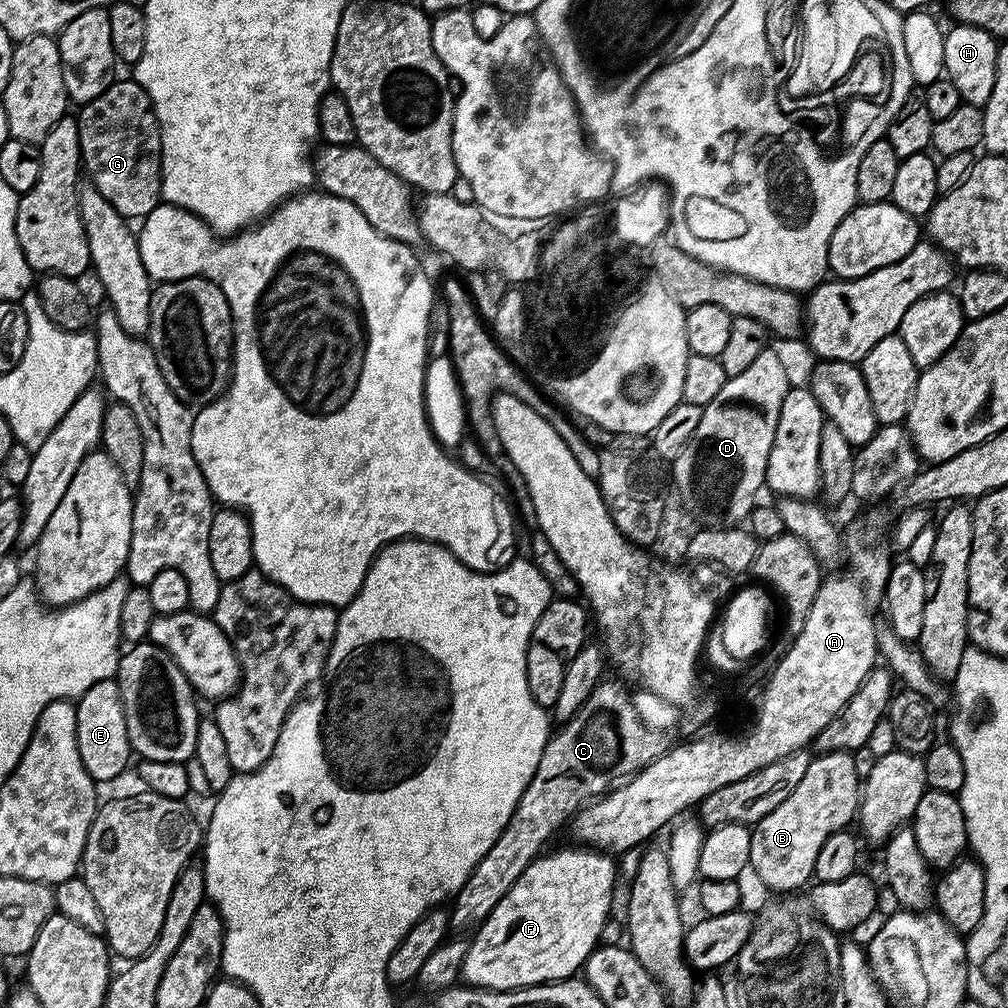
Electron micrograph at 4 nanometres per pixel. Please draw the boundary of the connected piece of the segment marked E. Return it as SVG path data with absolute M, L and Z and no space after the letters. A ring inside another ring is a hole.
M115 679L103 680L86 694L75 701L76 733L78 734L78 754L82 758L82 766L97 782L116 780L128 768L128 759L133 759L134 753L128 741L126 730L126 714L122 706L122 694Z

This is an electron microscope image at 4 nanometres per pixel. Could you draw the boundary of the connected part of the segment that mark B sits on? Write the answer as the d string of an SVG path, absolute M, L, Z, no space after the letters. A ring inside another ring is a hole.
M822 752L813 755L810 766L806 766L806 774L802 778L802 782L798 782L798 786L794 786L790 798L786 798L786 802L782 802L782 806L778 806L770 814L766 814L766 818L762 818L752 828L752 837L750 838L750 858L748 863L751 871L756 871L756 876L768 888L773 888L776 892L784 892L780 894L792 894L795 888L800 888L809 879L810 881L815 877L814 862L818 862L818 850L822 850L822 842L826 842L826 838L830 838L830 834L835 832L843 832L849 827L848 823L855 821L858 816L858 809L860 806L860 794L862 791L862 772L856 769L857 757L851 752Z

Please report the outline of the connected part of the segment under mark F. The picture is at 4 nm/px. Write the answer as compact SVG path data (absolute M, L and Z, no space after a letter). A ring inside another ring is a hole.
M587 846L572 847L576 848L560 848L557 852L537 856L530 866L526 866L518 882L506 890L506 898L502 898L475 929L460 971L465 985L511 992L517 988L531 988L533 984L570 980L583 969L588 955L602 940L600 935L604 932L604 923L612 908L612 891L616 888L616 864L612 861L615 859L603 851Z

